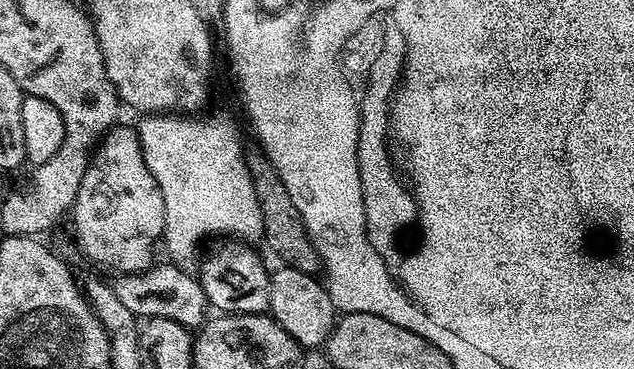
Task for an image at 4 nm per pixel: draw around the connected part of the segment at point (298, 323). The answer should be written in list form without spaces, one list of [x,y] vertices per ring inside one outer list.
[[[289,267],[275,268],[270,275],[269,316],[274,318],[303,350],[310,351],[325,346],[336,324],[336,310],[330,290],[315,274],[296,271]]]

